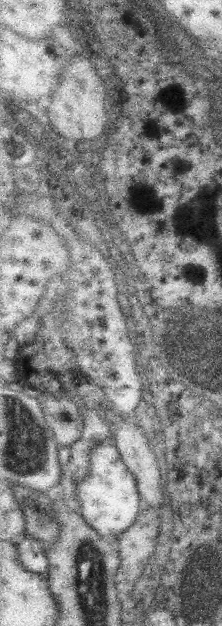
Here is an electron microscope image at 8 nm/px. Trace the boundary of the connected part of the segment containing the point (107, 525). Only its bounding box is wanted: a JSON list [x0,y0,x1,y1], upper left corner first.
[77,440,144,539]

